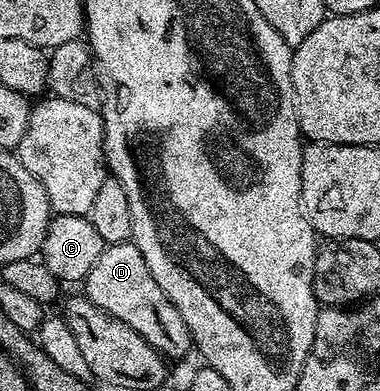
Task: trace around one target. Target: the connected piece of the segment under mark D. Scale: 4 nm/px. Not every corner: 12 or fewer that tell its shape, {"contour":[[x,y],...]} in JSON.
{"contour":[[106,245],[84,288],[163,357],[190,332],[144,255]]}

